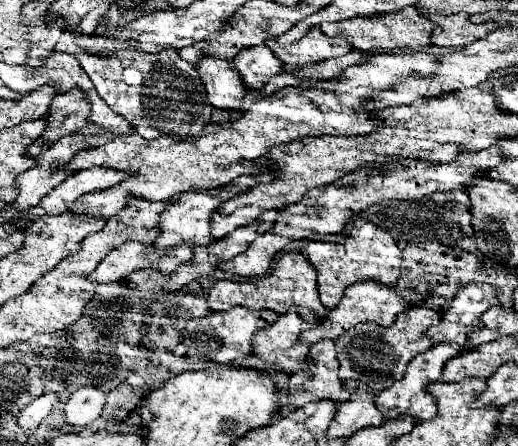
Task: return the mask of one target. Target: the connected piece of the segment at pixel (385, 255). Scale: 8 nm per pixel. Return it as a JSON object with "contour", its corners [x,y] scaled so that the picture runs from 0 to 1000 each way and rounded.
{"contour":[[[705,496],[708,509],[693,518],[693,527],[674,527],[666,545],[600,545],[600,558],[593,549],[589,572],[597,590],[612,608],[612,652],[616,670],[631,693],[647,693],[662,666],[662,652],[674,639],[685,639],[693,630],[720,626],[736,639],[763,639],[774,612],[774,563],[766,545],[751,531],[751,522],[728,513],[712,496]]]}

